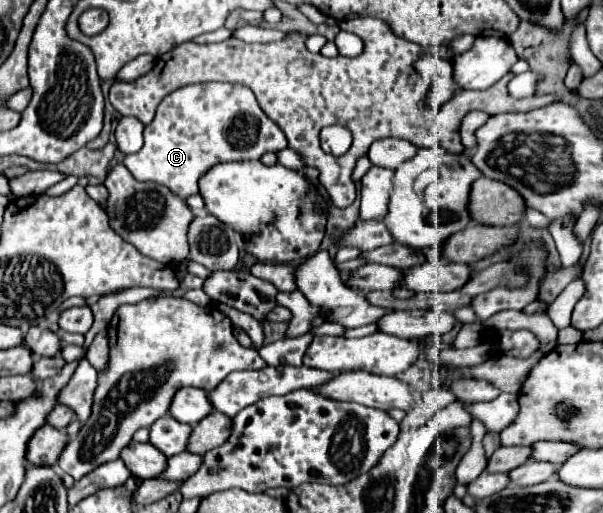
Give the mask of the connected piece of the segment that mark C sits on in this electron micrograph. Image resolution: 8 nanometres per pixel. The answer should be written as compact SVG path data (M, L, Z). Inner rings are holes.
M223 82L191 84L165 96L143 136L143 148L125 156L123 164L137 180L167 186L179 198L197 194L201 174L219 162L259 160L265 152L287 148L283 130L259 108L251 90Z

